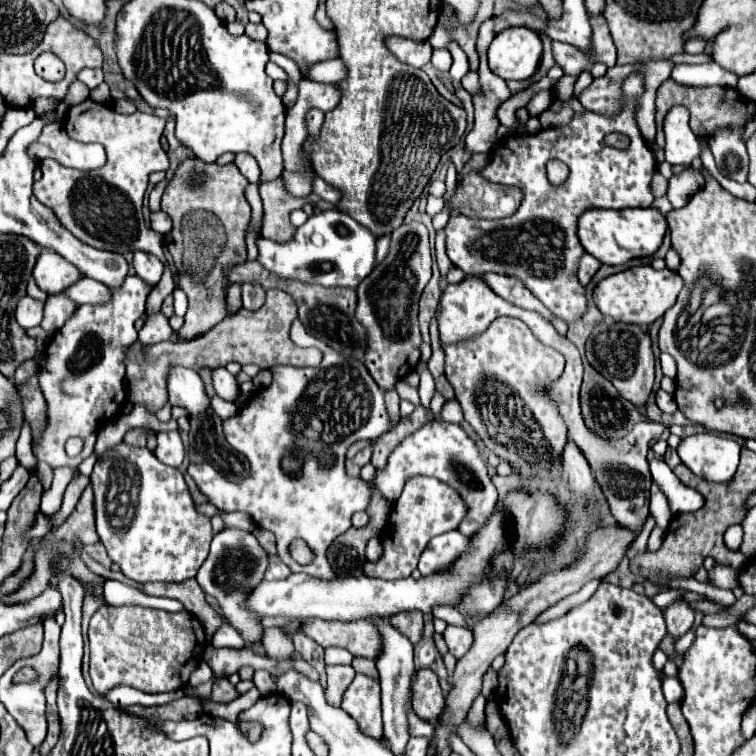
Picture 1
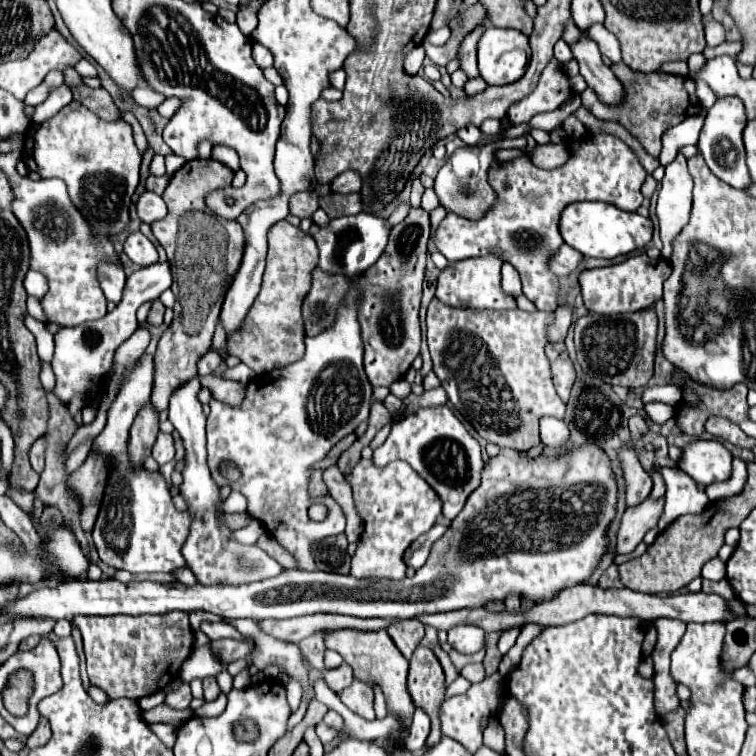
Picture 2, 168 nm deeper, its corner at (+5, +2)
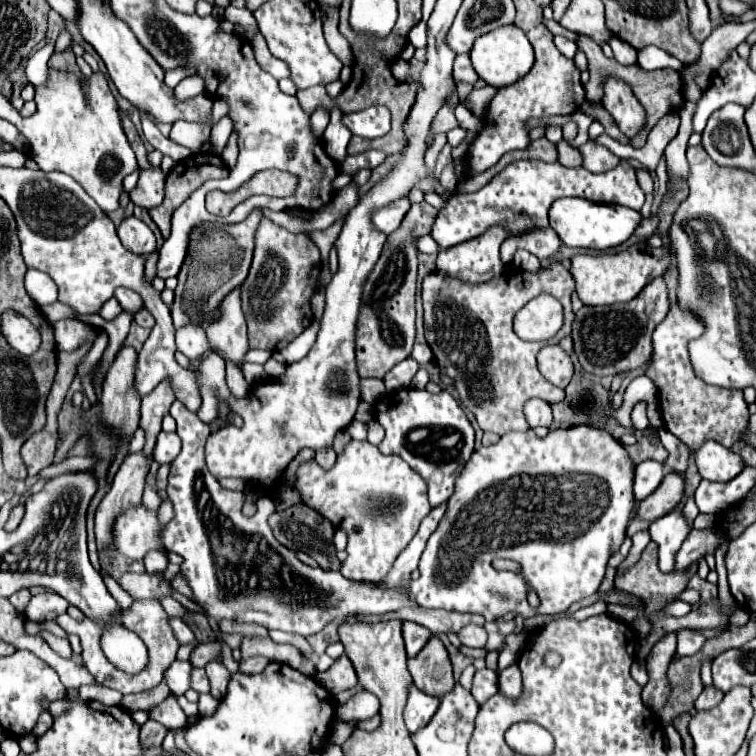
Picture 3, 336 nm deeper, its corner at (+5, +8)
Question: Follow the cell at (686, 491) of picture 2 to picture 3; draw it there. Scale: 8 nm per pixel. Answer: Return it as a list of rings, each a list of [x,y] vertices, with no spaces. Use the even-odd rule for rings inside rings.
[[[672,511],[656,521],[648,529],[652,541],[658,545],[658,567],[662,573],[674,571],[674,555],[682,541],[688,537],[690,529],[680,511]]]

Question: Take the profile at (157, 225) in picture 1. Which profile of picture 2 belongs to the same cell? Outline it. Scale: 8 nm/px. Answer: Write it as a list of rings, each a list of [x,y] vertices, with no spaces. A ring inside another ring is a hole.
[[[144,191],[136,203],[136,211],[138,211],[138,217],[144,221],[144,223],[154,223],[154,221],[160,221],[166,217],[166,203],[162,201],[160,195],[152,193],[152,191]]]

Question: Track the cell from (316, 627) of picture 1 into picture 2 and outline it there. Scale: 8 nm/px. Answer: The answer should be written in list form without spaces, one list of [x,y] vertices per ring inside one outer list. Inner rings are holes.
[[[338,629],[338,631],[326,631],[326,633],[322,633],[322,637],[326,643],[326,649],[338,651],[344,657],[344,661],[354,669],[356,679],[362,679],[366,683],[378,683],[382,687],[388,711],[392,711],[394,715],[398,715],[406,723],[404,731],[400,733],[400,741],[404,741],[406,729],[410,725],[410,717],[414,713],[414,705],[412,705],[412,699],[410,699],[408,689],[406,689],[408,661],[402,657],[398,647],[394,647],[394,641],[390,639],[390,635],[384,629],[382,631]]]

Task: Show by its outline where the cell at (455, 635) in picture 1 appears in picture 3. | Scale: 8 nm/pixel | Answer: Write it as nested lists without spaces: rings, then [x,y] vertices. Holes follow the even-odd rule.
[[[466,625],[458,633],[458,637],[466,647],[484,647],[486,645],[486,629],[478,627],[478,625]]]

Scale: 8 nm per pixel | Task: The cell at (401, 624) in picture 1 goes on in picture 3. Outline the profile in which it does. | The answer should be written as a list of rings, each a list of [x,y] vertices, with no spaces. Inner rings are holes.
[[[404,621],[402,633],[404,633],[408,657],[414,657],[428,643],[428,639],[432,637],[432,633],[426,627],[422,627],[418,623],[412,623],[412,621]]]

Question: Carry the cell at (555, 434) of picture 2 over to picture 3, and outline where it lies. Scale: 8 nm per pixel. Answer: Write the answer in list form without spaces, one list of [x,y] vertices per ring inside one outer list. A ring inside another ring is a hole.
[[[536,397],[530,399],[524,407],[524,415],[530,427],[550,427],[552,425],[552,409],[546,401],[538,401]]]

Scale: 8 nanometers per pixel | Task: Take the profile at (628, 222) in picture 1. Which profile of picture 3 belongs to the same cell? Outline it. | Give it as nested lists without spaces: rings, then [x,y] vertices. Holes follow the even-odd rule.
[[[564,197],[558,199],[550,207],[550,227],[556,231],[560,241],[566,247],[584,247],[584,249],[608,249],[624,243],[634,229],[640,225],[642,215],[622,205],[606,205],[606,203],[592,203],[588,199],[572,199]]]

